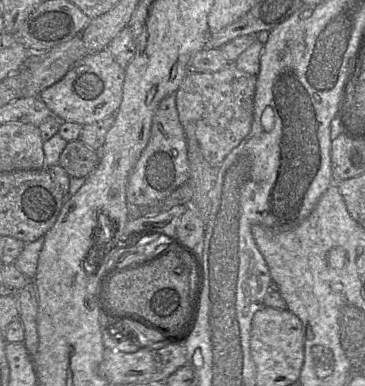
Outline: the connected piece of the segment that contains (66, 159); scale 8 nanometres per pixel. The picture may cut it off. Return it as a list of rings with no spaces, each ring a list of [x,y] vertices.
[[[80,140],[67,142],[59,158],[59,165],[69,177],[75,178],[86,178],[94,171],[98,162],[98,152],[90,149]]]

